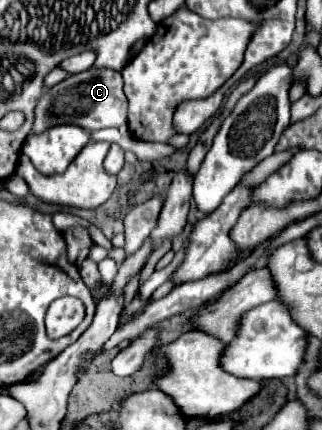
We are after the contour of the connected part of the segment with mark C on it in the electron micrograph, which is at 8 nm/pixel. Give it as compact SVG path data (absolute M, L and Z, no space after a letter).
M85 70L73 74L53 88L45 90L35 106L35 120L31 134L41 134L53 126L73 124L83 130L101 130L101 128L119 128L127 124L127 102L123 94L121 72L115 70Z

